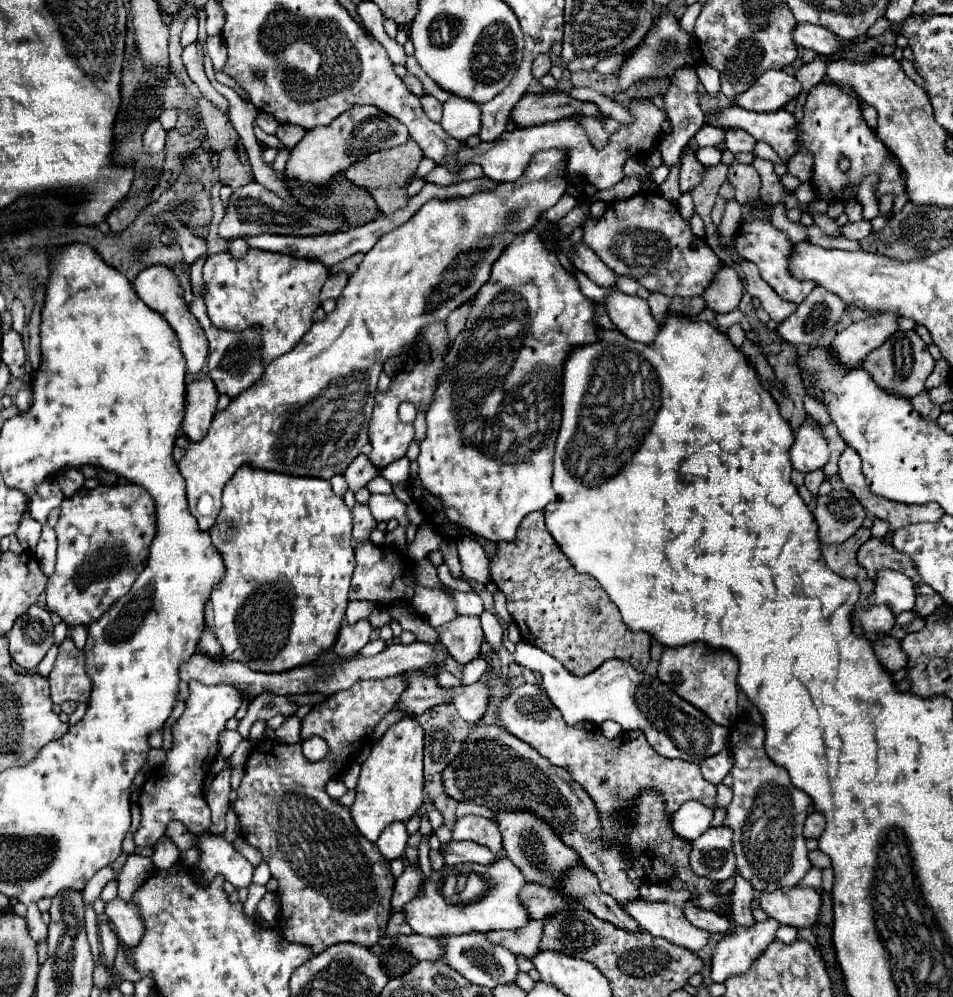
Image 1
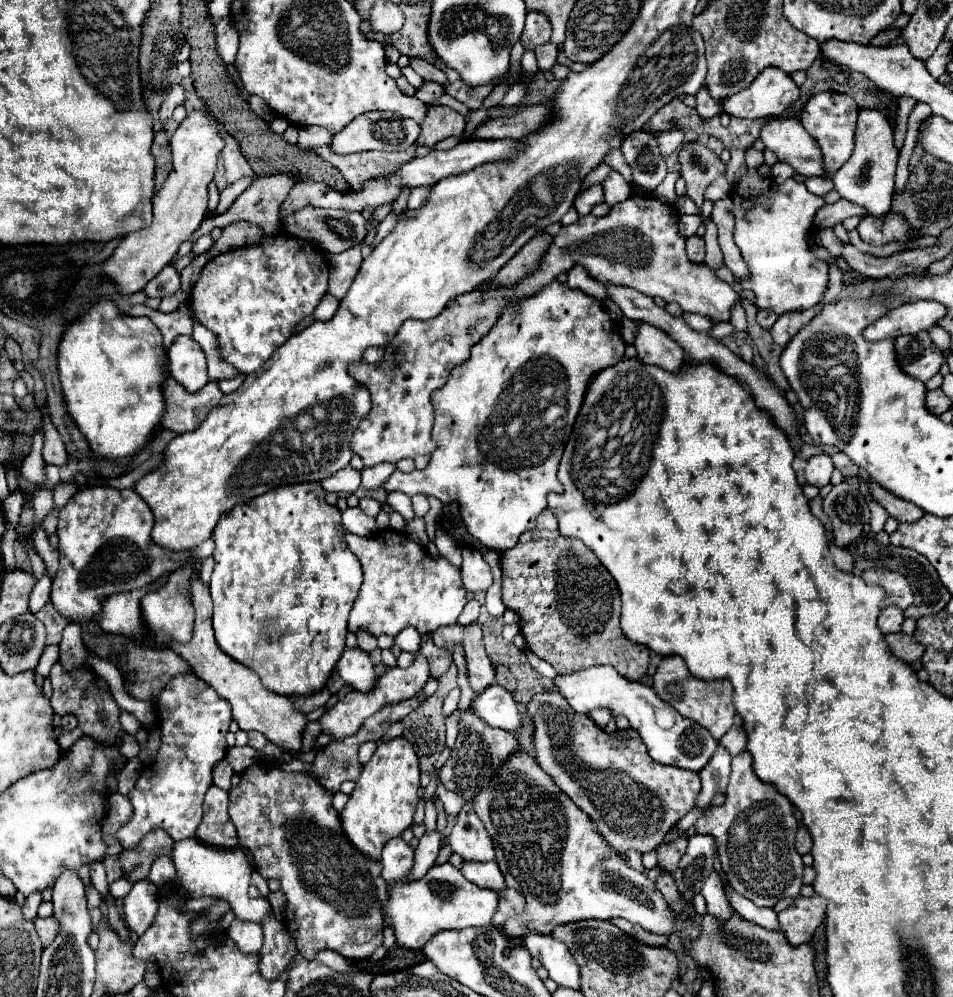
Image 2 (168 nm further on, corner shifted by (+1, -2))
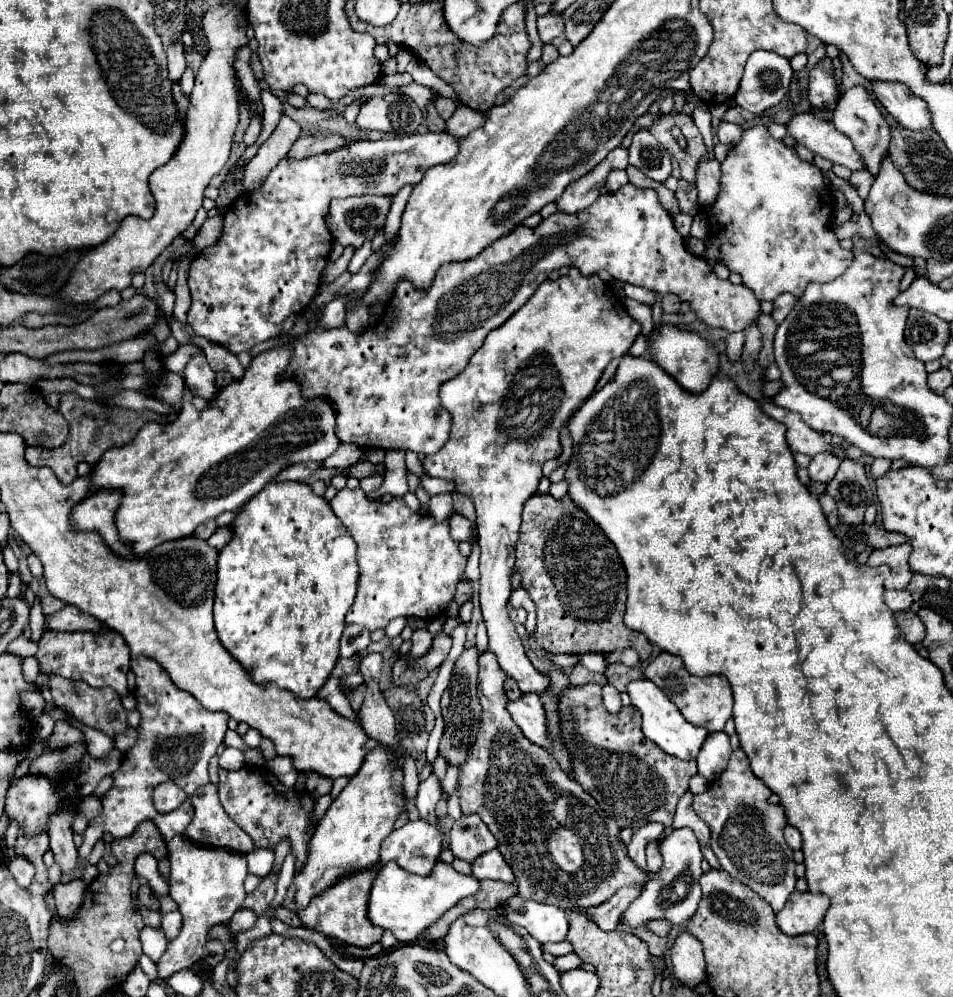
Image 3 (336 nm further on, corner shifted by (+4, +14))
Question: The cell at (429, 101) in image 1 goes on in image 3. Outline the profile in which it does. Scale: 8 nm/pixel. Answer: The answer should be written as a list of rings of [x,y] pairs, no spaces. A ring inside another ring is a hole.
[[[438,98],[436,100],[436,108],[438,108],[438,112],[440,112],[440,116],[444,118],[444,120],[448,120],[452,114],[454,114],[454,110],[458,108],[458,104],[454,102],[454,100],[450,100],[450,98]]]

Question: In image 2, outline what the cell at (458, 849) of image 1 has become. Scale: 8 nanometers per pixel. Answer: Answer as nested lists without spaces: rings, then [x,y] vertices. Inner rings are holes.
[[[463,862],[461,866],[461,872],[467,880],[471,880],[473,884],[481,886],[481,888],[495,888],[495,890],[501,890],[505,888],[505,880],[503,880],[503,874],[497,866],[497,862],[483,862],[483,864],[467,864]]]

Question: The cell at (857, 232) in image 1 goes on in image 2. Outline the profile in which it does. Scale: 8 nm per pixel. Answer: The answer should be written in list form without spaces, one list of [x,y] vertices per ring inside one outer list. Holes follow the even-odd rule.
[[[887,212],[887,216],[865,216],[861,218],[857,232],[863,242],[871,246],[883,246],[891,240],[909,240],[913,238],[909,226],[903,222],[901,216]]]

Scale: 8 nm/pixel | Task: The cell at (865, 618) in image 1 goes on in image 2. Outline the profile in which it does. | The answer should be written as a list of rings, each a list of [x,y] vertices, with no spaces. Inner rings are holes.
[[[887,606],[887,608],[881,610],[881,616],[879,616],[879,630],[881,630],[883,634],[899,632],[903,620],[905,620],[905,618],[903,618],[903,610],[901,610],[901,608]]]

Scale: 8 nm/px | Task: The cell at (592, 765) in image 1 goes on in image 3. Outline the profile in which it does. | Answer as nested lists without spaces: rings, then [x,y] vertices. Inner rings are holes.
[[[586,684],[566,688],[560,696],[560,716],[562,716],[562,738],[572,752],[574,762],[574,780],[596,798],[602,810],[610,812],[618,820],[620,828],[640,828],[648,822],[660,822],[664,826],[672,824],[676,804],[680,796],[688,790],[690,778],[696,774],[696,762],[684,762],[680,758],[664,754],[656,744],[644,738],[640,730],[640,712],[632,706],[620,708],[616,714],[608,712],[602,704],[602,686]]]

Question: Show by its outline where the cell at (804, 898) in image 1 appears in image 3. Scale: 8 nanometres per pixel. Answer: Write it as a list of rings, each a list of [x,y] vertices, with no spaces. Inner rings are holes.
[[[794,892],[788,904],[778,912],[778,928],[788,936],[810,934],[824,920],[824,914],[830,906],[828,896],[812,892]]]

